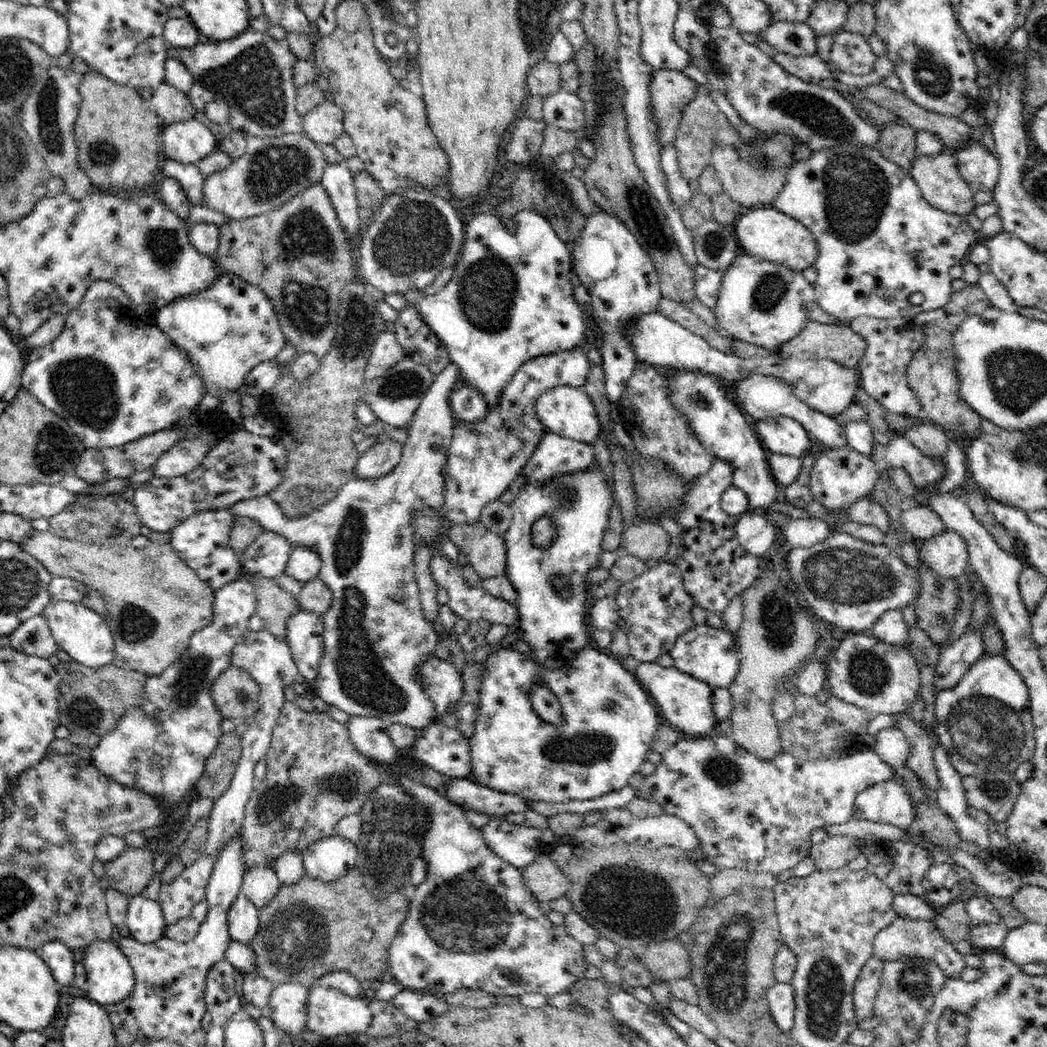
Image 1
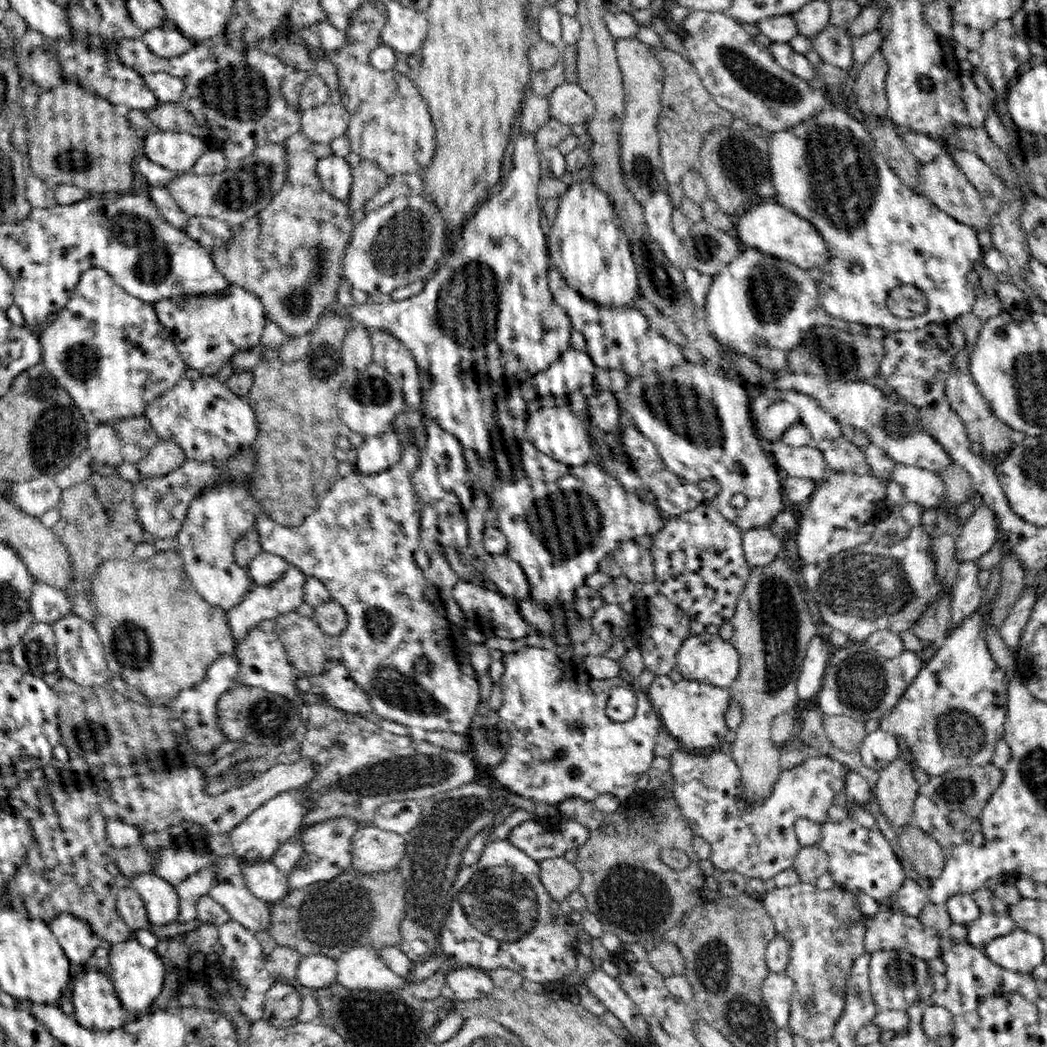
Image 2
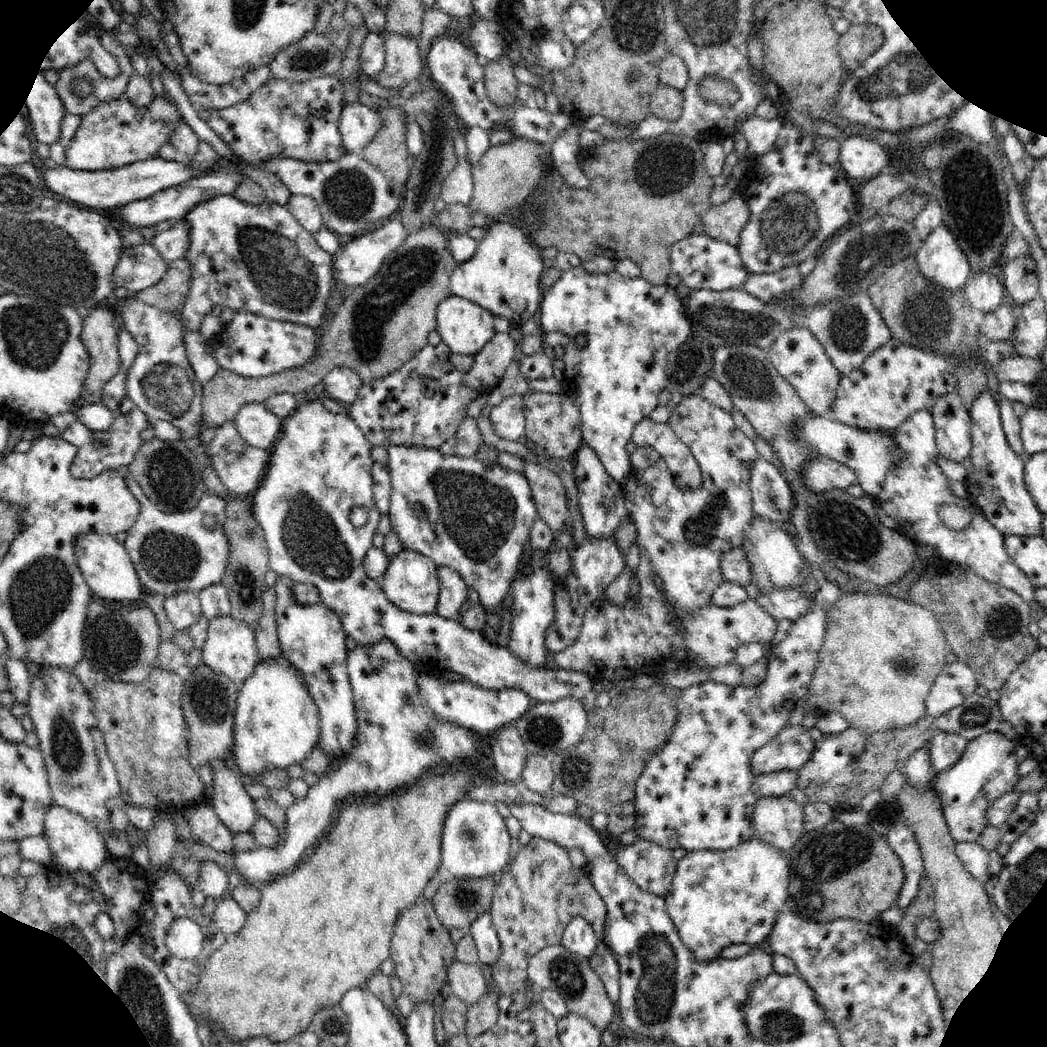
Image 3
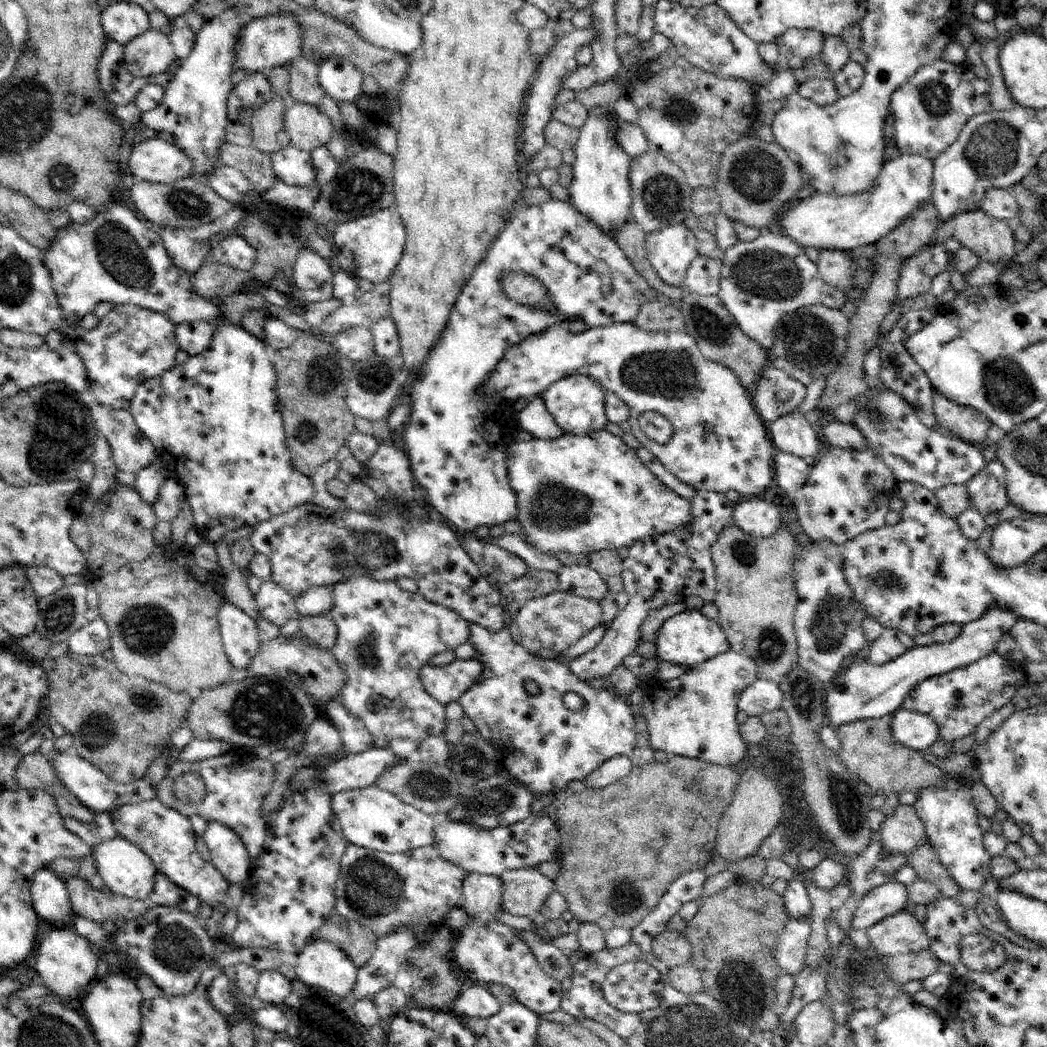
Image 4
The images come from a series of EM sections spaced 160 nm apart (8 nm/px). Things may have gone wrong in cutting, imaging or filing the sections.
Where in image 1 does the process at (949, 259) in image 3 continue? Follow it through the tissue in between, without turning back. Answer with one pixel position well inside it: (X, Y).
(331, 1013)

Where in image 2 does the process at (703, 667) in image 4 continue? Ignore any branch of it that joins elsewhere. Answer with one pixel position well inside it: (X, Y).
(694, 713)

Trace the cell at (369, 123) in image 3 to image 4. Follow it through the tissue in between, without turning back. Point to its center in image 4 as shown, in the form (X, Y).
(914, 730)

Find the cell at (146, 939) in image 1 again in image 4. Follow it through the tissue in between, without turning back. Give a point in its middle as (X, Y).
(126, 870)

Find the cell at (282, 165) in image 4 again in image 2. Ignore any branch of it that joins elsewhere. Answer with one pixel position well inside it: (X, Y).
(337, 175)

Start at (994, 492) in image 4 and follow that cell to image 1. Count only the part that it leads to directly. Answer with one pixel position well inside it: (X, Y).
(947, 556)

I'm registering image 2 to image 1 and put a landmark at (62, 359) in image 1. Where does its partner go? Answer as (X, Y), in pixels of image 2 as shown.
(66, 338)

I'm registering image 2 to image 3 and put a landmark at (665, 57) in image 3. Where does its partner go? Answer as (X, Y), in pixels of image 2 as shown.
(694, 996)

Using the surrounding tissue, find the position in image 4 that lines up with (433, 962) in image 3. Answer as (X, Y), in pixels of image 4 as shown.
(352, 120)

